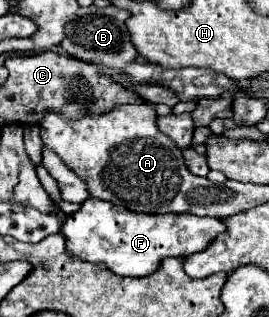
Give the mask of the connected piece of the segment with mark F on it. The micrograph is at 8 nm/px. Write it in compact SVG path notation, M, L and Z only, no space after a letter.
M87 199L81 209L63 223L61 233L69 255L89 263L103 263L109 271L115 271L115 275L145 277L151 275L165 257L185 257L203 251L225 231L223 227L223 221L215 217L197 217L191 213L135 213L107 201Z

